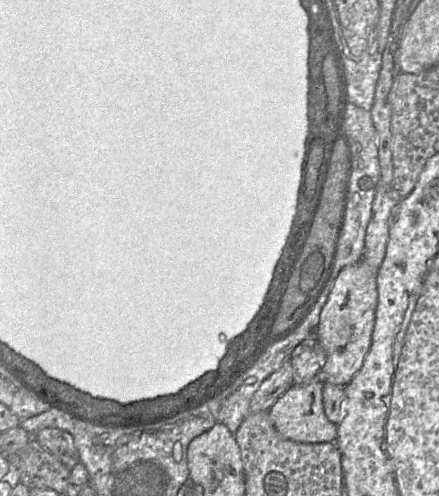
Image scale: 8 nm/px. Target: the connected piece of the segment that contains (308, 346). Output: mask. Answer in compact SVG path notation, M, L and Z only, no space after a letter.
M311 336L298 345L290 356L293 368L293 383L303 385L315 379L323 363L323 350L316 336Z

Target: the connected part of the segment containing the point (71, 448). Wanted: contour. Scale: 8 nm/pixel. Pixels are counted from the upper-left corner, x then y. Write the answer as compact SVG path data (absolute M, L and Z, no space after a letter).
M43 428L36 433L34 438L44 449L69 468L74 467L80 461L74 439L67 431L58 428Z

